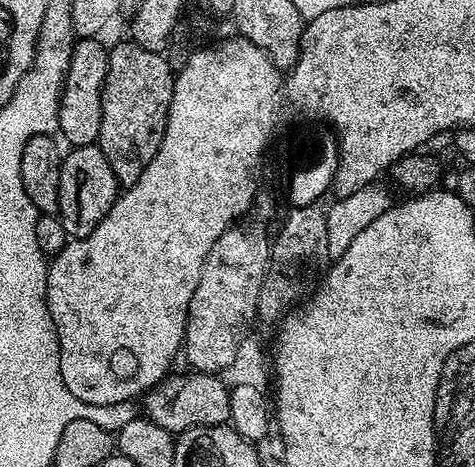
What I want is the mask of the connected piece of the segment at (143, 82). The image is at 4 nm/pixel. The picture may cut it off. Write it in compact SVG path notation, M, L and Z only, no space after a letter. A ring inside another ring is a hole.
M131 39L109 49L107 79L101 88L103 123L99 127L97 144L101 146L103 155L107 155L111 171L115 171L118 186L128 187L136 183L147 163L155 159L155 151L161 149L174 76L175 70L162 54L147 51Z

